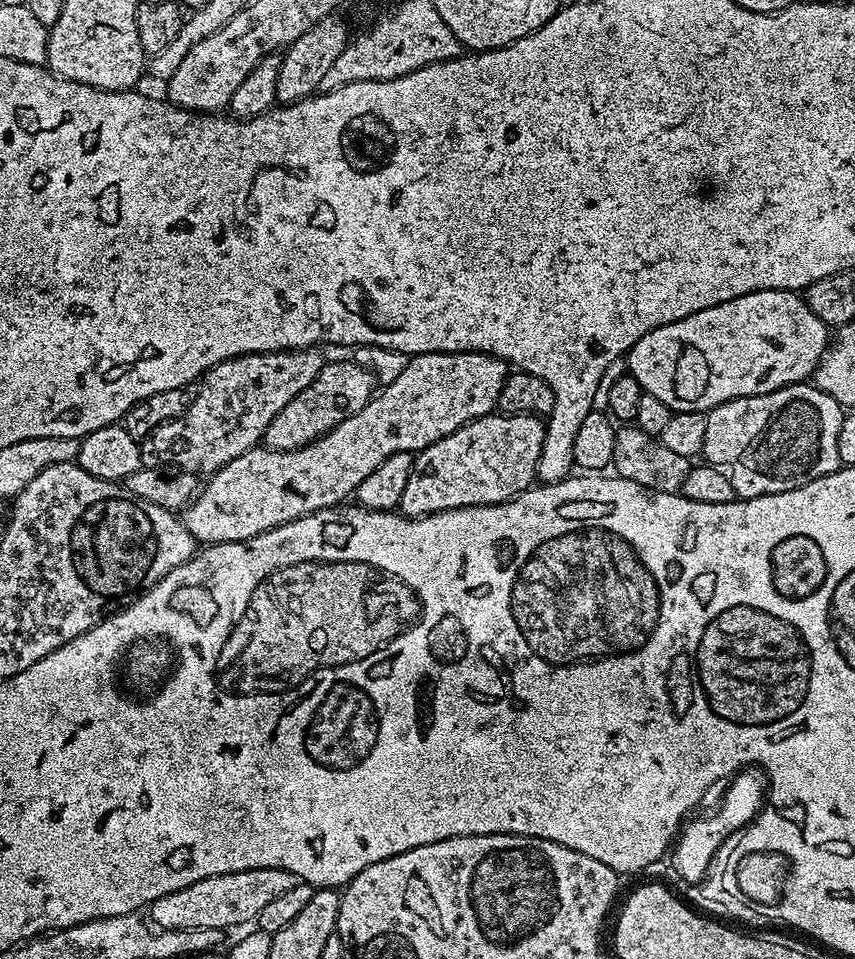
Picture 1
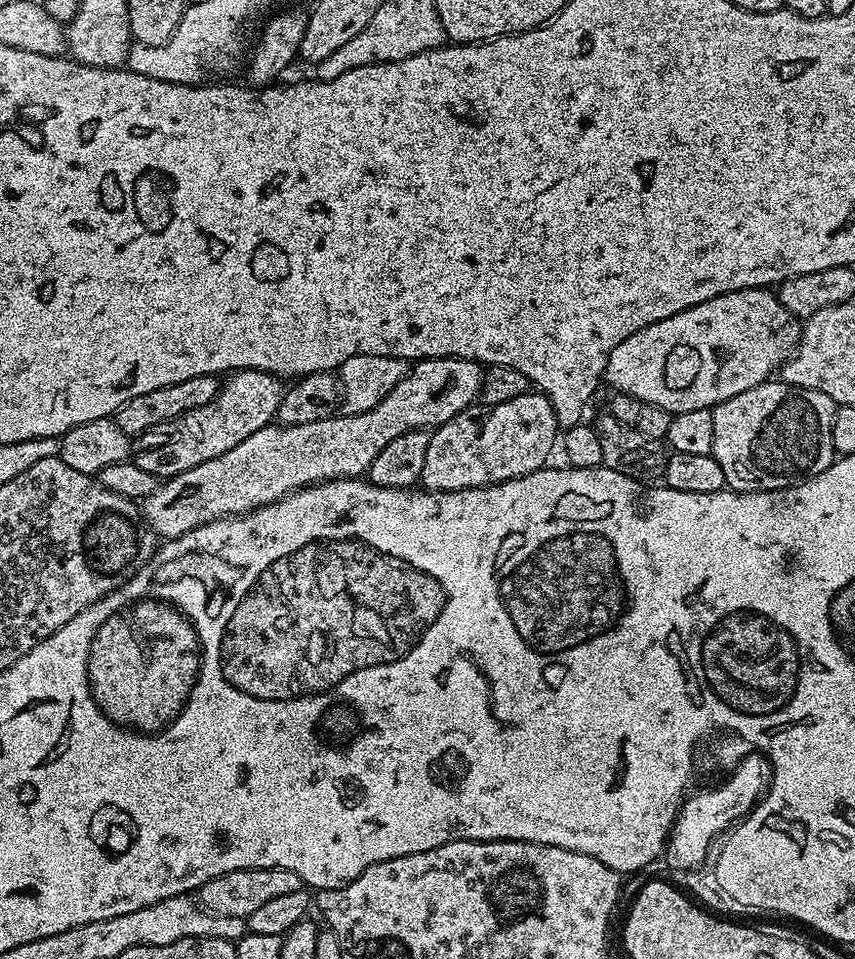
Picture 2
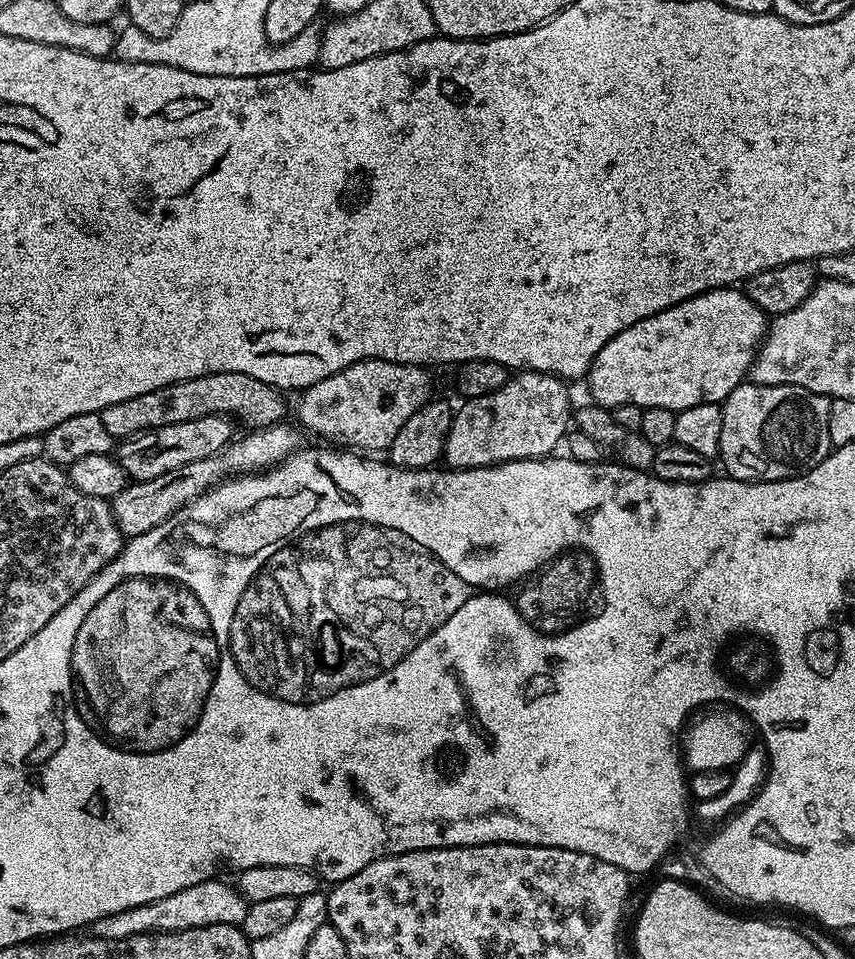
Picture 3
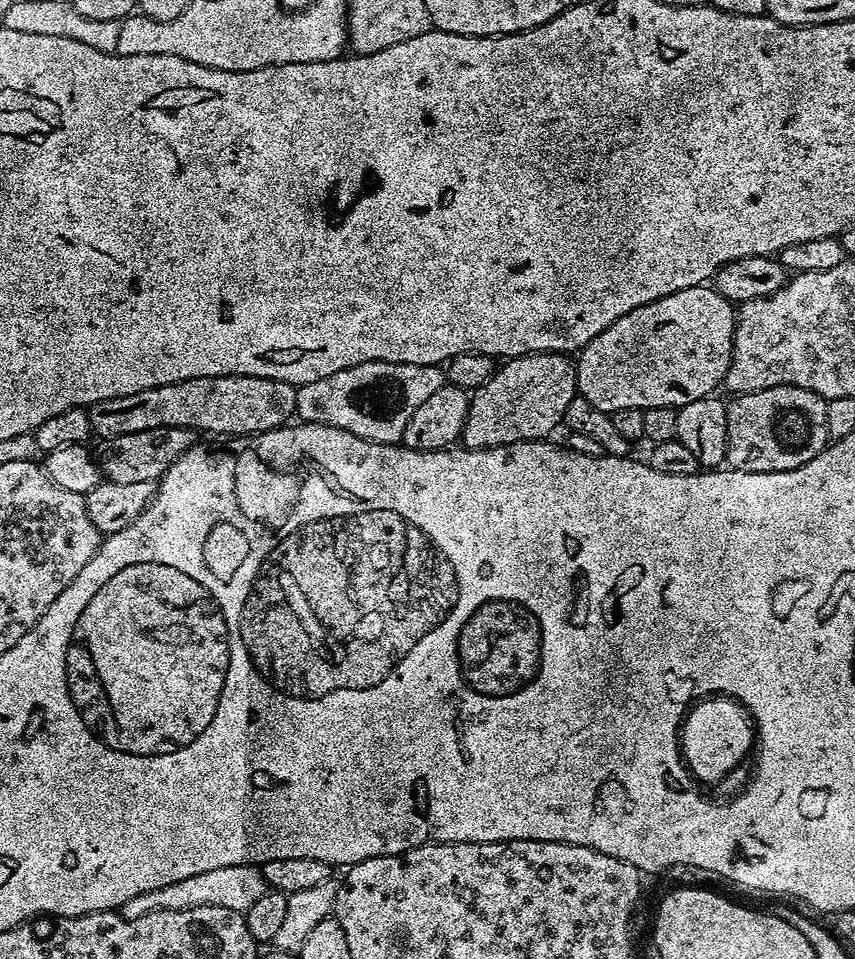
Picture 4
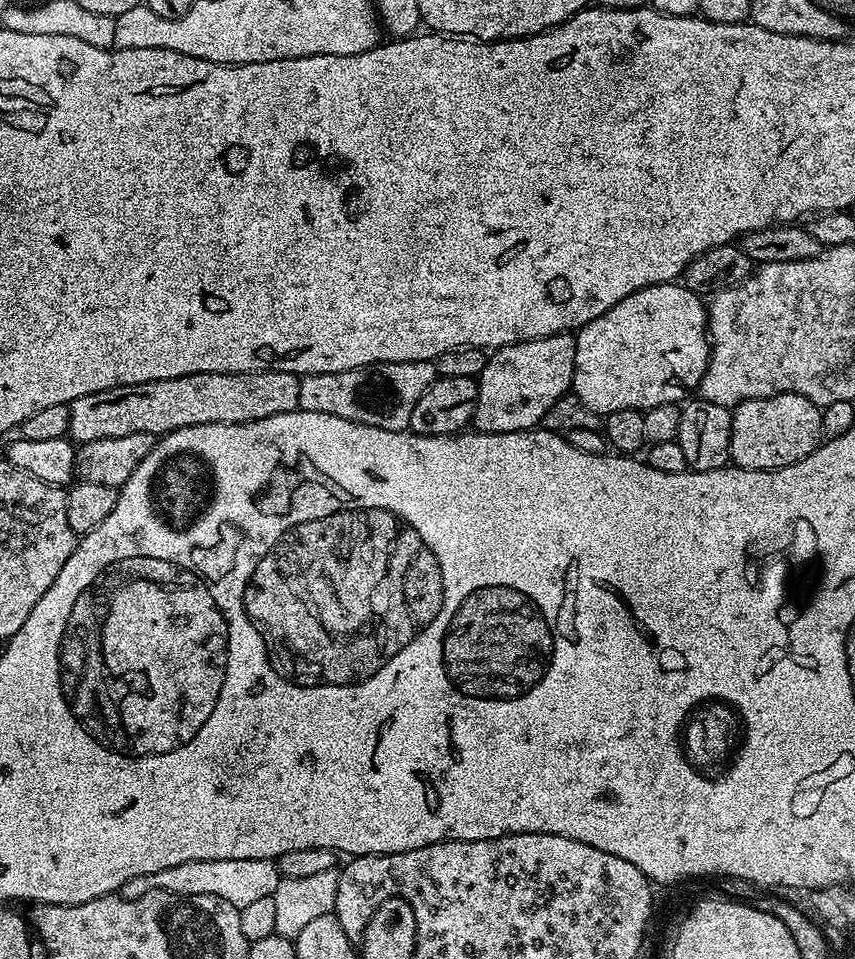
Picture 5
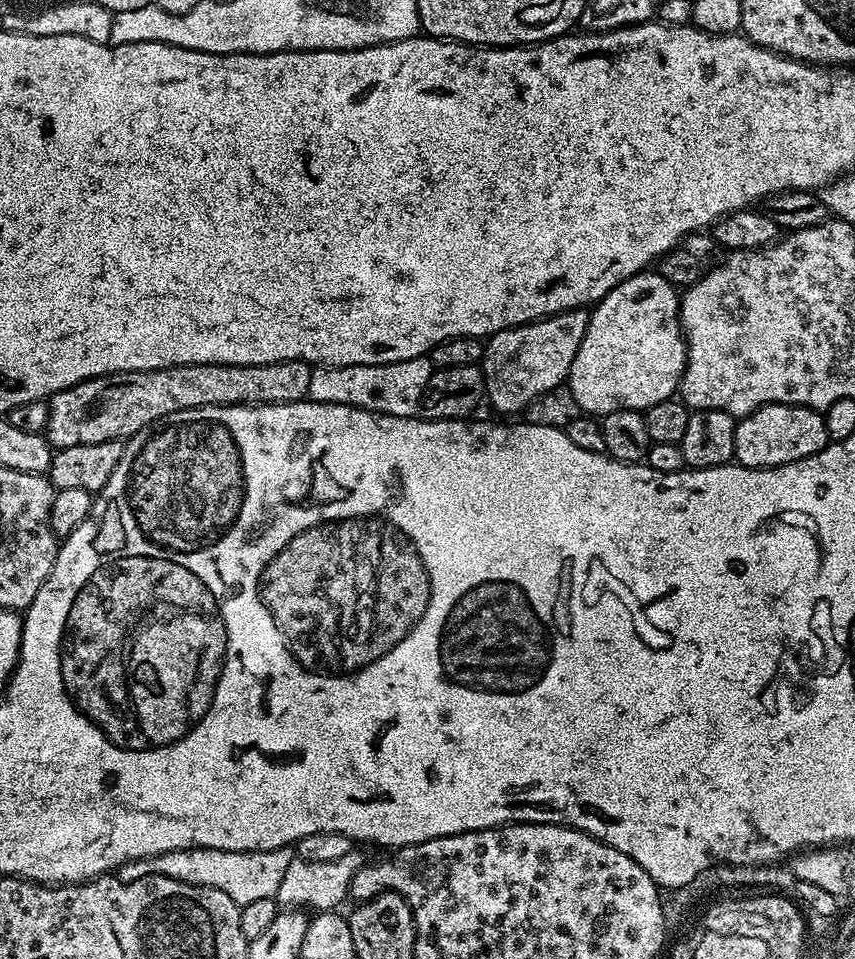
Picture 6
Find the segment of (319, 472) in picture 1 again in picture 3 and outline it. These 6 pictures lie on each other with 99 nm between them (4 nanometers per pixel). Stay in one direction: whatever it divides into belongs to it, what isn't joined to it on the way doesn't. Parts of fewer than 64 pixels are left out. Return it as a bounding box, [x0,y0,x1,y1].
[110,422,302,538]

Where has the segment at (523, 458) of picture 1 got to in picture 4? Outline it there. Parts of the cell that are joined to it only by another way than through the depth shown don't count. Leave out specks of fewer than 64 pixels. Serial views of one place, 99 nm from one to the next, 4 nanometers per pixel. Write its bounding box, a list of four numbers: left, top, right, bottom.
[462,352,577,448]

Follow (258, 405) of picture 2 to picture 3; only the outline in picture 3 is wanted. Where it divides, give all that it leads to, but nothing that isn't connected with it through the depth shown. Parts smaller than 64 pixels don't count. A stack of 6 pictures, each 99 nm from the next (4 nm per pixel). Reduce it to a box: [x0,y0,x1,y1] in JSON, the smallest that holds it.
[114,416,234,481]

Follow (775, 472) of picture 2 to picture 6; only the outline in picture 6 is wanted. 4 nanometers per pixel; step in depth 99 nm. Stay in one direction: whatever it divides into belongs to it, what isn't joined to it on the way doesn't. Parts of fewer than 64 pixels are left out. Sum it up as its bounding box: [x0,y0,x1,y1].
[735,404,830,468]

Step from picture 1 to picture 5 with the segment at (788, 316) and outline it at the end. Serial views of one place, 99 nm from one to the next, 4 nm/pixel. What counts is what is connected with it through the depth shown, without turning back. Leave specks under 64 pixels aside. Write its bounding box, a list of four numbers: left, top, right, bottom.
[571,282,710,414]

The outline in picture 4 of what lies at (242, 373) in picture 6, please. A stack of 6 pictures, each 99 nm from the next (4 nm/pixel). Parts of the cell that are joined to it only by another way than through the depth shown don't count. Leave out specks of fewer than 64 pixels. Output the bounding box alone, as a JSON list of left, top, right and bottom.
[87,376,297,438]

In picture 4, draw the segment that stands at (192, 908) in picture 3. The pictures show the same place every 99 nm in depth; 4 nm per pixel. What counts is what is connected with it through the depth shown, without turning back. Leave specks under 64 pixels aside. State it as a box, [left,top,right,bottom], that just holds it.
[118,864,266,920]

